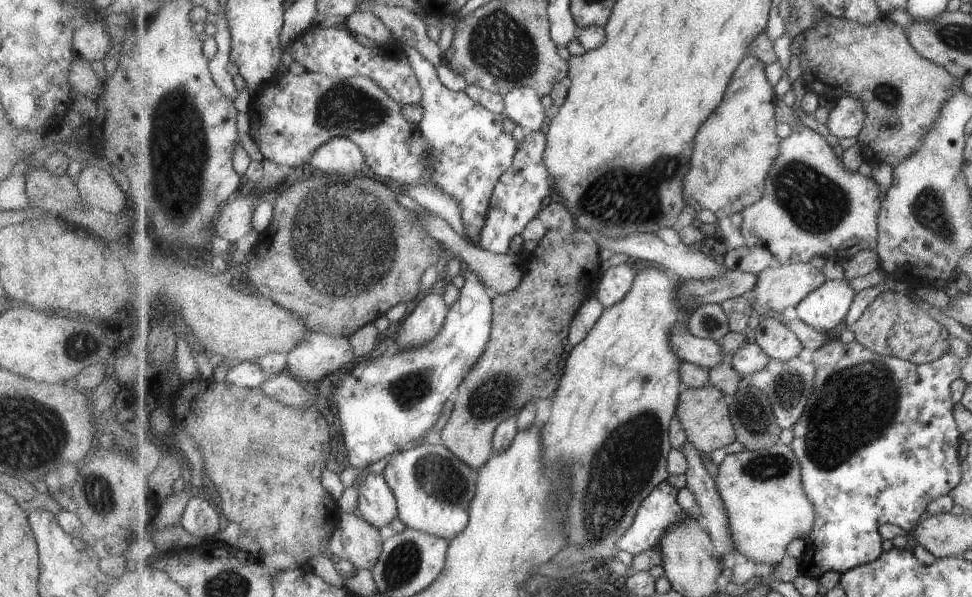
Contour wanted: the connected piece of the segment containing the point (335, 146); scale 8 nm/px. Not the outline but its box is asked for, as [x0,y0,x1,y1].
[310,137,367,174]

